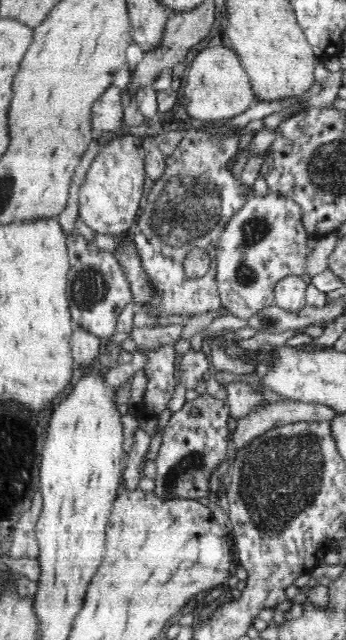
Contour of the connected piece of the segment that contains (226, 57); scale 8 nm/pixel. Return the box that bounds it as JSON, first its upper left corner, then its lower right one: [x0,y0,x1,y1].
[182,46,255,125]

